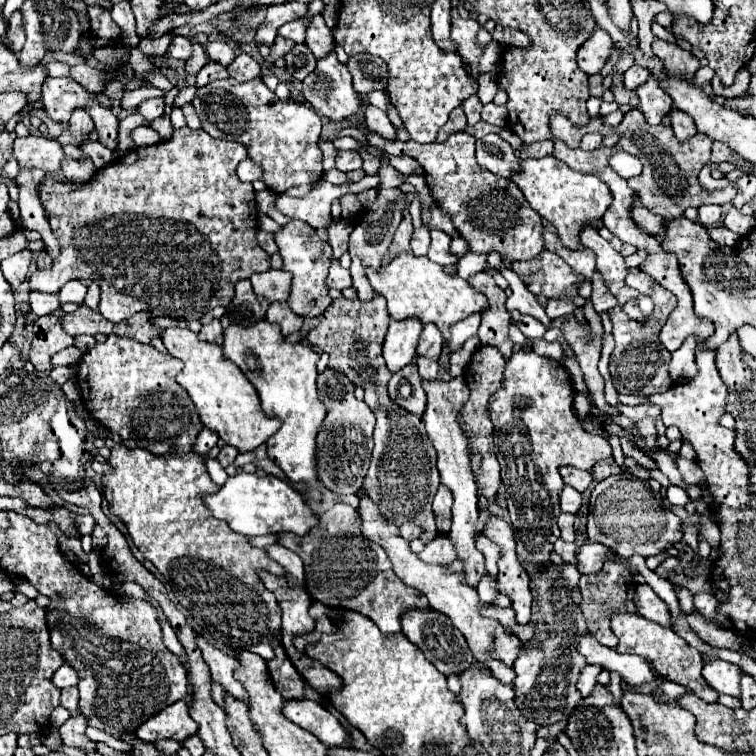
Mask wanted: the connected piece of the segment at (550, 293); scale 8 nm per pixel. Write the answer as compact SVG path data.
M542 250L532 264L538 266L538 274L530 274L530 264L512 264L516 274L524 280L532 294L542 294L560 302L574 302L578 292L574 290L574 272L572 268L556 254Z

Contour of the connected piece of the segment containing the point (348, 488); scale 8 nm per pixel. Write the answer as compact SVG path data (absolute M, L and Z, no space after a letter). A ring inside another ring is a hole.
M330 368L318 376L318 394L328 410L322 430L318 432L318 474L322 474L322 482L326 482L328 490L356 494L366 476L370 436L374 432L376 416L364 402L354 398L354 384Z

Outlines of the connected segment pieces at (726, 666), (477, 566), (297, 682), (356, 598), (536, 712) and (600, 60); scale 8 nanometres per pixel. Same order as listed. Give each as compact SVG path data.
M710 660L704 664L702 676L704 680L722 694L730 694L740 698L740 674L742 670L736 664L724 660Z
M464 376L452 378L448 382L442 380L422 380L422 386L428 394L428 406L424 412L424 424L428 438L432 446L438 452L438 470L440 470L440 482L450 488L454 496L454 506L452 506L452 528L450 528L450 540L454 548L458 550L458 558L464 562L464 574L466 582L470 586L476 586L480 578L484 576L484 556L476 548L476 522L478 522L478 498L476 498L476 484L470 474L470 458L466 450L466 438L456 422L456 416L460 408L468 402L468 386Z
M278 644L278 654L274 660L266 662L274 688L288 700L288 698L304 698L304 680L294 670L292 662L286 658L282 644Z
M344 502L334 504L328 512L320 516L320 524L314 526L308 534L296 536L292 532L282 532L278 534L278 542L290 550L294 550L298 556L304 558L306 566L306 586L310 586L310 596L314 600L322 600L330 606L346 608L346 610L356 610L368 616L384 634L394 634L400 632L400 616L406 608L428 608L426 596L418 594L418 590L406 586L392 570L388 554L374 542L362 536L360 532L360 522L358 522L358 512Z
M526 562L526 572L530 574L530 590L534 596L532 616L526 626L530 626L534 630L534 638L528 642L520 640L520 652L514 662L514 670L516 670L514 690L516 690L516 704L522 710L522 714L538 726L548 726L548 724L566 720L582 698L580 692L576 690L576 682L578 682L580 672L586 668L586 660L576 650L576 642L582 632L588 632L588 628L586 628L584 614L580 610L580 600L582 600L582 594L578 588L580 574L578 574L578 570L574 570L574 564L564 562L564 564L556 566L552 562L548 562L548 564Z
M596 26L592 36L578 48L578 66L590 76L598 74L606 64L606 58L610 56L610 46L612 46L610 34Z

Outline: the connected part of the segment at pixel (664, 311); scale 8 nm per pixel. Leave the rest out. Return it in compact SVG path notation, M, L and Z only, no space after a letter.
M630 272L626 276L626 286L638 290L640 294L648 294L654 302L654 312L650 314L650 318L646 322L630 320L620 310L620 306L616 306L614 310L608 312L610 320L612 320L612 326L614 326L612 334L614 334L614 342L616 342L616 346L610 354L612 382L614 382L614 386L620 394L650 396L650 394L656 394L656 392L666 392L672 386L672 378L670 378L670 372L668 372L672 354L658 340L658 332L664 326L670 312L676 308L678 300L666 288L658 286L658 282L654 282L654 278L650 278L648 274L642 274L642 272Z

